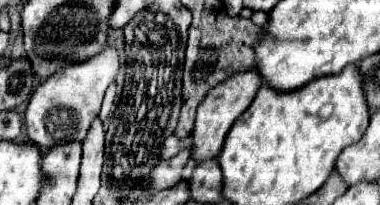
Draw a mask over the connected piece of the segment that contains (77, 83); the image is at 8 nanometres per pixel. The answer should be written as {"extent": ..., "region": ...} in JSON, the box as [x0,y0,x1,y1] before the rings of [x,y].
{"extent":[25,47,119,149],"region":[[[107,47],[101,55],[91,57],[85,63],[69,65],[61,73],[45,79],[31,95],[25,111],[25,127],[29,139],[41,149],[51,149],[65,141],[83,141],[91,123],[99,115],[103,95],[109,85],[115,83],[119,73],[119,55],[115,47]]]}

